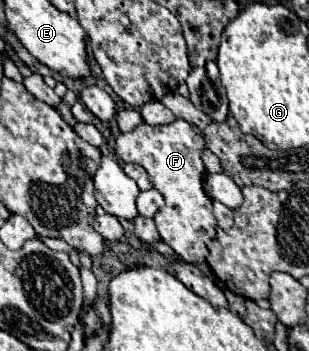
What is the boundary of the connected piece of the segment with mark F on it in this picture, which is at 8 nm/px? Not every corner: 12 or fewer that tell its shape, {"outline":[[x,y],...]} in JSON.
{"outline":[[187,121],[115,139],[165,197],[161,239],[205,263],[215,235],[203,191],[205,139]]}

